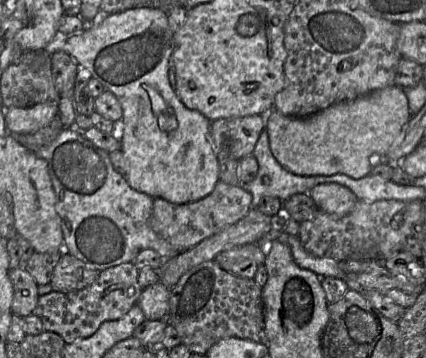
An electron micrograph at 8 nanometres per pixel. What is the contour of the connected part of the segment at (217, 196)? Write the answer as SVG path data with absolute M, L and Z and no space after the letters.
M218 182L208 196L195 202L174 204L162 198L155 198L152 208L152 227L159 236L181 253L238 222L252 209L251 204L252 195L240 184L233 186Z

